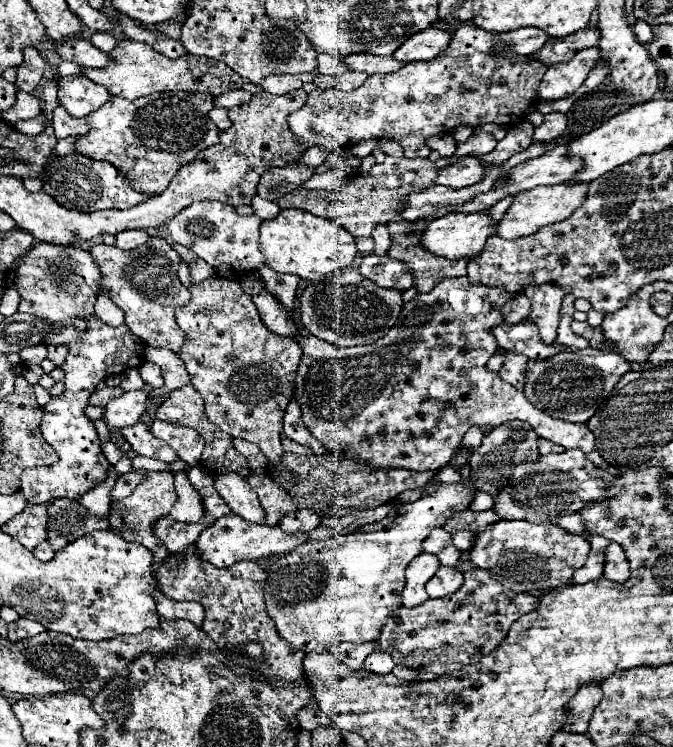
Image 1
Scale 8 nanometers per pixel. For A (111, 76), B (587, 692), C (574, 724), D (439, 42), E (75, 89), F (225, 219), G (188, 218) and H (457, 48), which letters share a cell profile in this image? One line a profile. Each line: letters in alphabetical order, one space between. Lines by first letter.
A
B C
D
E
F G
H

